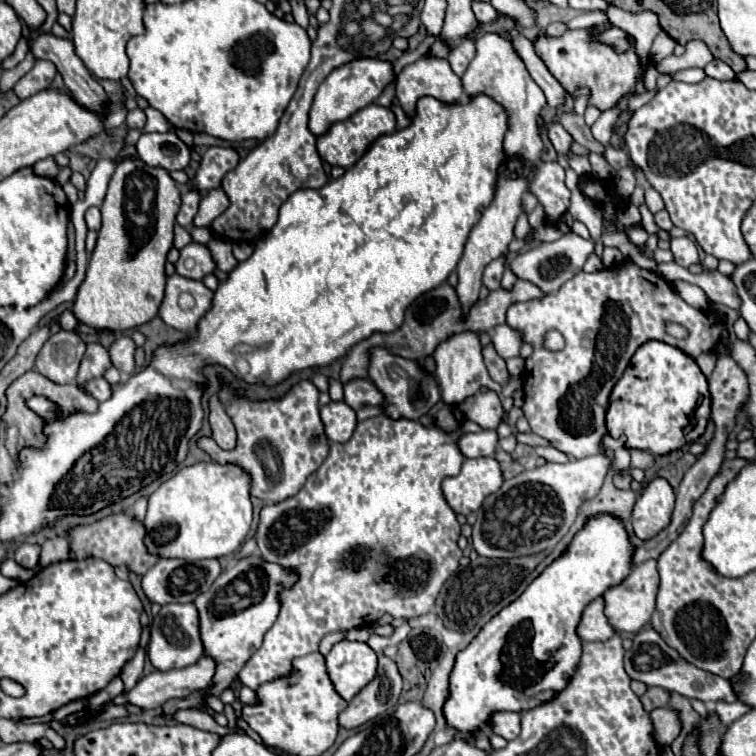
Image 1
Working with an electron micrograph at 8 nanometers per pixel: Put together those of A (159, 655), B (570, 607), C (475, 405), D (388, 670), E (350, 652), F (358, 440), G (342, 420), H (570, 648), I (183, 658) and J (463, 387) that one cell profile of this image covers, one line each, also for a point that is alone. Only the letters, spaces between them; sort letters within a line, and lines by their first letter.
A I
B H
C
D
E
F
G
J

